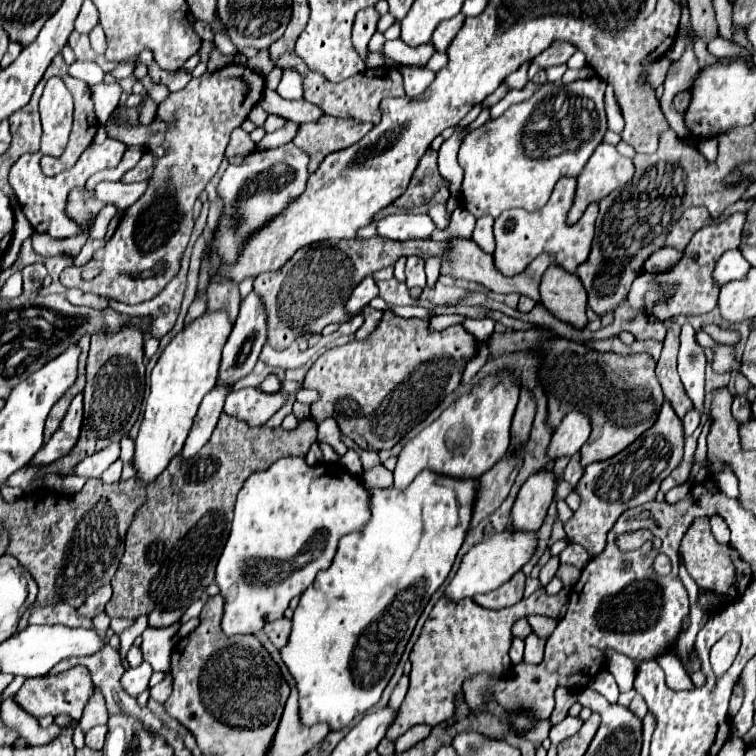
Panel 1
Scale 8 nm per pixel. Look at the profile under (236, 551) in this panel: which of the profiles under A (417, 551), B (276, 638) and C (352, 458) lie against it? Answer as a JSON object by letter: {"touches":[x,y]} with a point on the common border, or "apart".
{"A":{"touches":[341,538]},"B":{"touches":[272,621]},"C":{"touches":[347,470]}}

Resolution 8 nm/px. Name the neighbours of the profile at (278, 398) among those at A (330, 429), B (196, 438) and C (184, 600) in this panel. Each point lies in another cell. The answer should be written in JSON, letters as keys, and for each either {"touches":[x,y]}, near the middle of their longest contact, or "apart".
{"A":"apart","B":{"touches":[224,400]},"C":{"touches":[242,420]}}

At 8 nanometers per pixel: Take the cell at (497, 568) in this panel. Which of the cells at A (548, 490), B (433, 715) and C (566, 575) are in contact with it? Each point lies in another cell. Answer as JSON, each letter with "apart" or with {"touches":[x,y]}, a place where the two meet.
{"A":{"touches":[521,531]},"B":{"touches":[458,601]},"C":"apart"}

